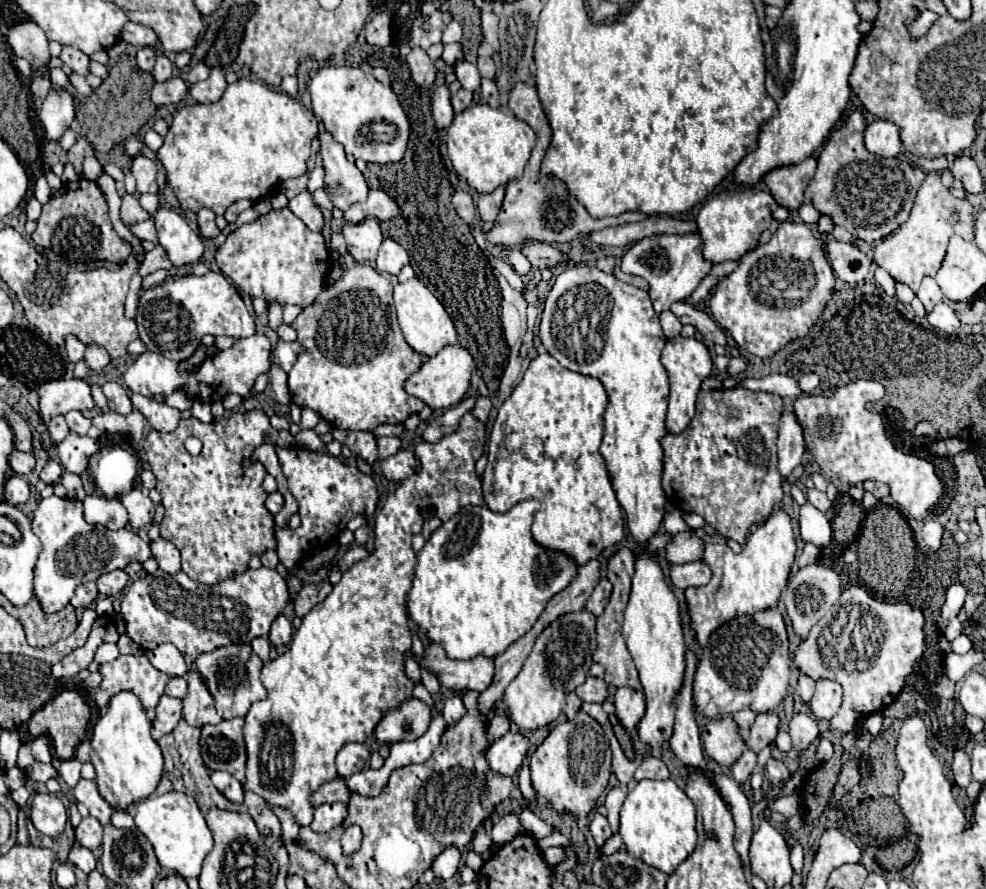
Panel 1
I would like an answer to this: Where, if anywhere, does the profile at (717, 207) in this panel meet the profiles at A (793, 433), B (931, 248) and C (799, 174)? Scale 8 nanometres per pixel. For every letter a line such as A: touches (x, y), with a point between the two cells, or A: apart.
A: apart
B: apart
C: touches (773, 198)

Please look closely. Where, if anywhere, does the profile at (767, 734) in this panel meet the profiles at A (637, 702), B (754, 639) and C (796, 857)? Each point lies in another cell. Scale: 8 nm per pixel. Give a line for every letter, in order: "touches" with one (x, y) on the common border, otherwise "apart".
A: apart
B: touches (767, 711)
C: apart

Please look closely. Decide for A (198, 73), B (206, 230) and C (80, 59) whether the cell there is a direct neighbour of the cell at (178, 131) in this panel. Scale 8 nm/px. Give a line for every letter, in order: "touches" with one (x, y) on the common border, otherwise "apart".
A: apart
B: touches (207, 208)
C: apart

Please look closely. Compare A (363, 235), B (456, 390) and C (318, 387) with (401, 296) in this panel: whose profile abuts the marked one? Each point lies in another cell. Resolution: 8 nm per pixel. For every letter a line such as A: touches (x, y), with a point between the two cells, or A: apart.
A: apart
B: touches (442, 348)
C: touches (401, 329)

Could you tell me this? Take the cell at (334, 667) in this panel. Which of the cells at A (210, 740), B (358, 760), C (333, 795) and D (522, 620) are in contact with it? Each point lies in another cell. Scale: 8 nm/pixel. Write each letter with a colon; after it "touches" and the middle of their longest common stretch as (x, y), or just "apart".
A: touches (245, 750)
B: touches (339, 750)
C: touches (317, 789)
D: touches (411, 585)

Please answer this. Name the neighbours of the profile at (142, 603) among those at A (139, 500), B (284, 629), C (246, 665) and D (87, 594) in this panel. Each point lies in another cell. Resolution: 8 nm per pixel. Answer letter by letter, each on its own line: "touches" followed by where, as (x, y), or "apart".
A: apart
B: touches (273, 621)
C: touches (218, 647)
D: apart

